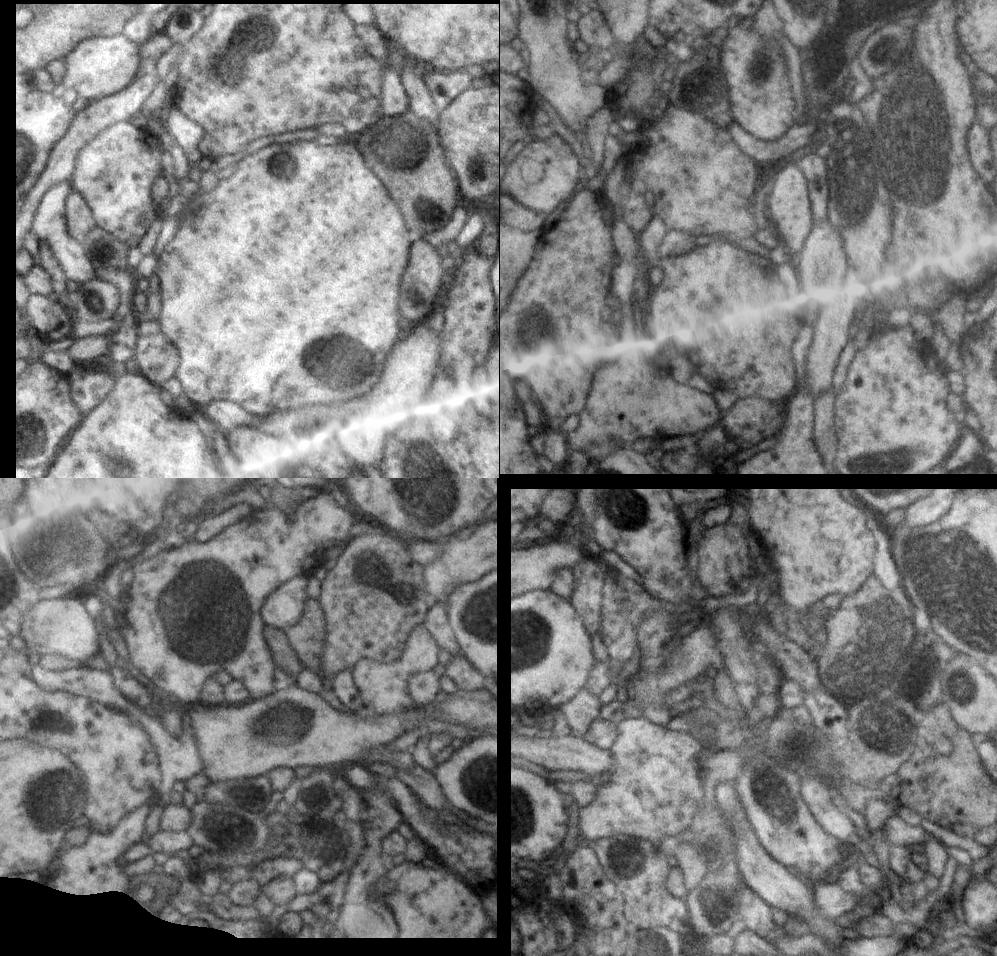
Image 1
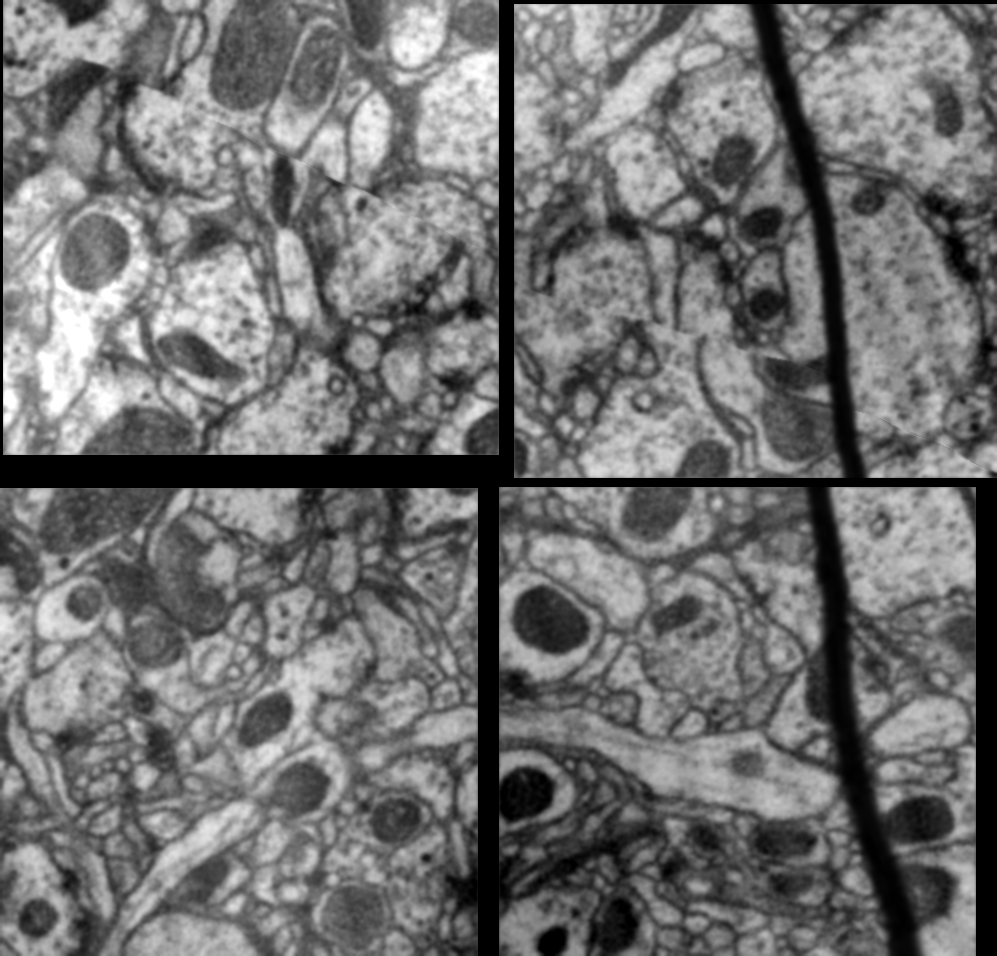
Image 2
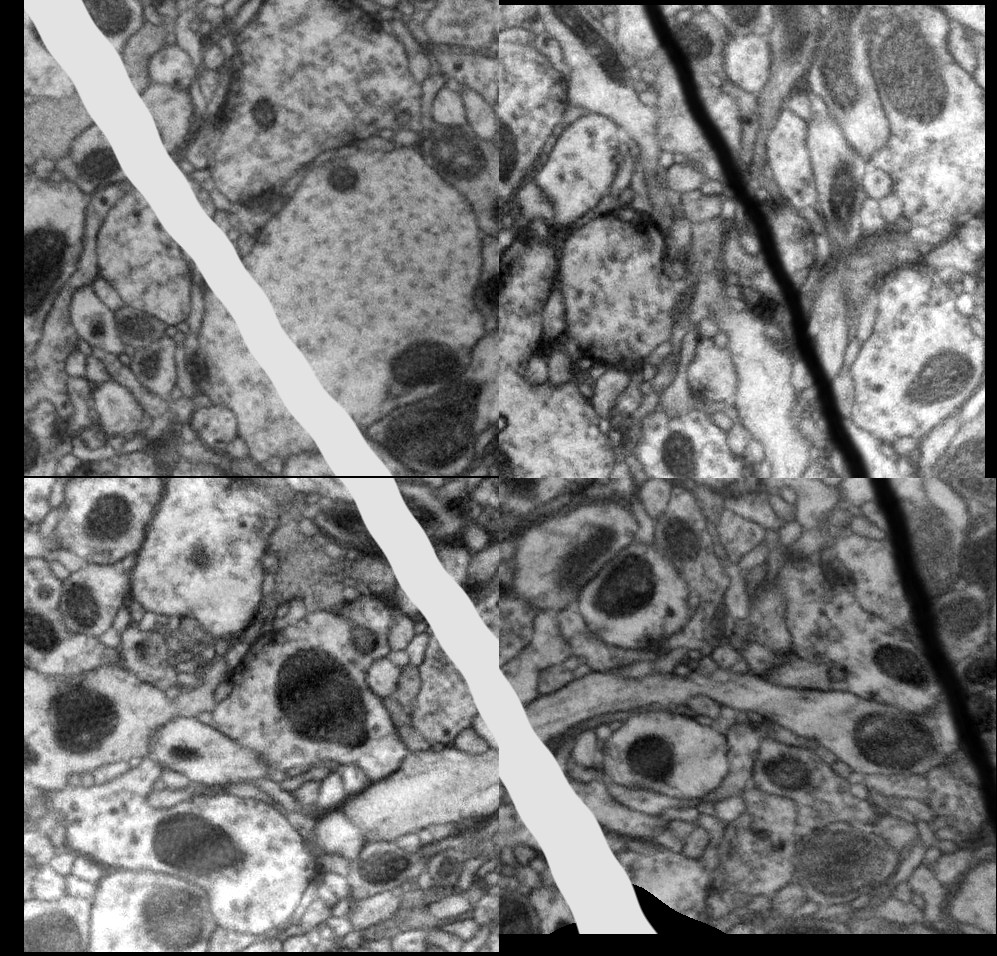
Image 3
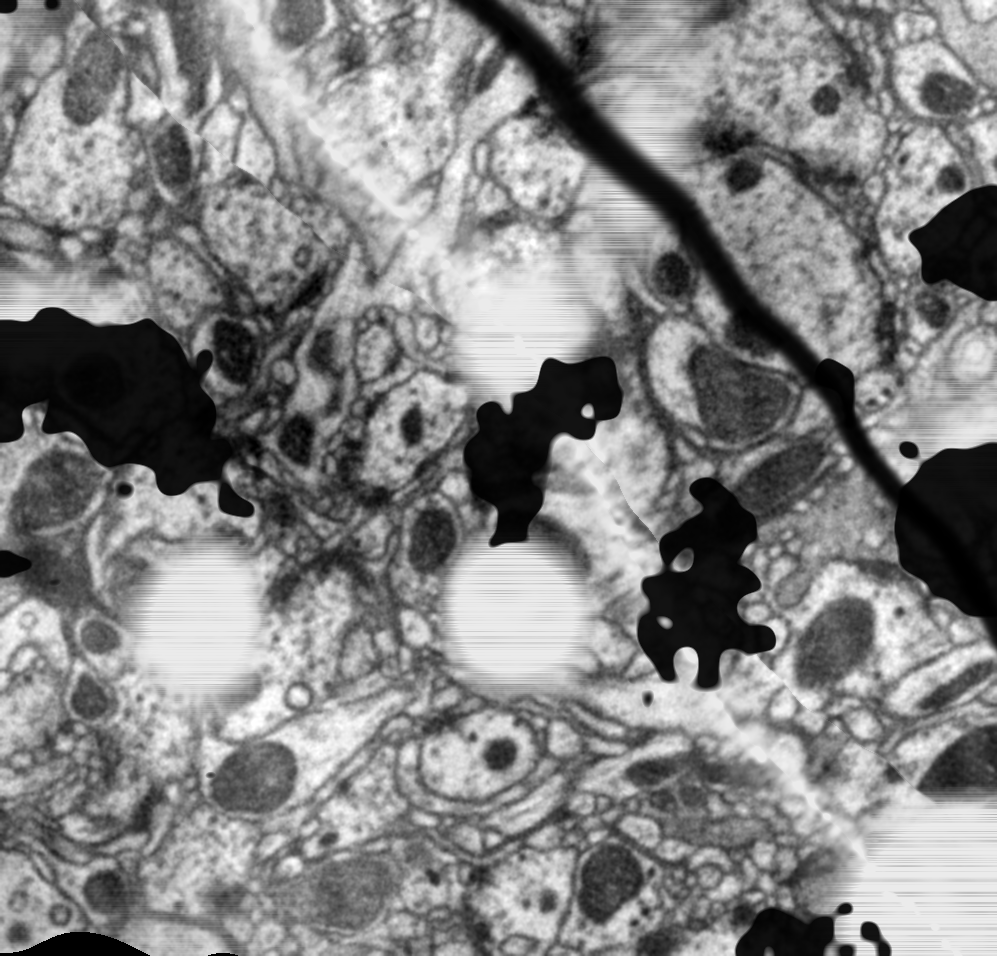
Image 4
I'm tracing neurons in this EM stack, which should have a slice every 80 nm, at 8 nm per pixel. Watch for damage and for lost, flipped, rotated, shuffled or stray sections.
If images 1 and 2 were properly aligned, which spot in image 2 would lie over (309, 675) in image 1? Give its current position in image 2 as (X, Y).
(735, 715)

